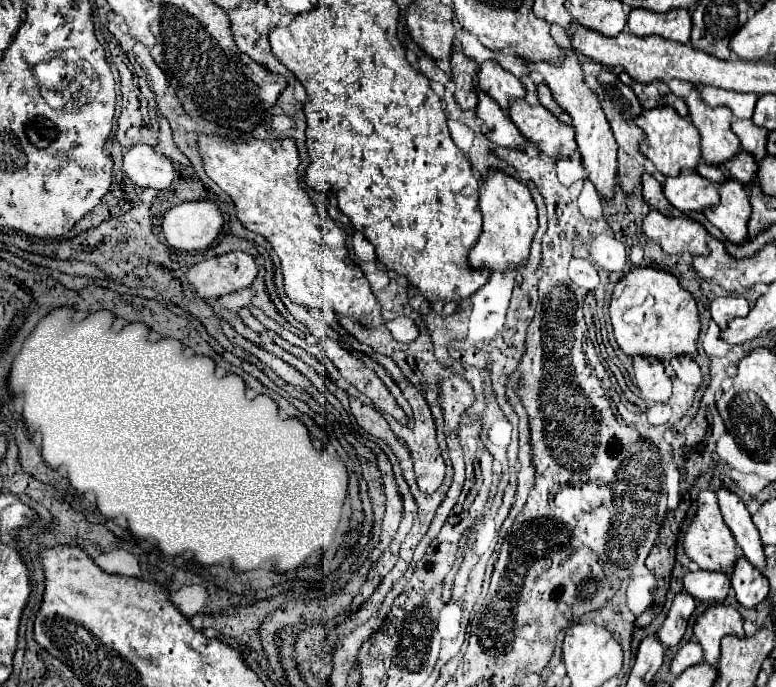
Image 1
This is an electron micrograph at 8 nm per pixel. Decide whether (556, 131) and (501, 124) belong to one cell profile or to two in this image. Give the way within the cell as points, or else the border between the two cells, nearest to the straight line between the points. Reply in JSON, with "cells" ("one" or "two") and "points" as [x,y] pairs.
{"cells":"two","points":[[506,110],[511,121],[515,123],[516,128],[519,128],[519,131],[526,137],[526,140],[532,143],[532,147]]}

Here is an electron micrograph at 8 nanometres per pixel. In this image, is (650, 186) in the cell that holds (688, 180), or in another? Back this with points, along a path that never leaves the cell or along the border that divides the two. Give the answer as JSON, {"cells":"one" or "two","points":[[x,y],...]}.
{"cells":"two","points":[[662,185],[663,193],[665,194],[665,197],[669,200],[669,203],[671,203],[673,207],[676,207],[680,212],[682,212],[683,215]]}

